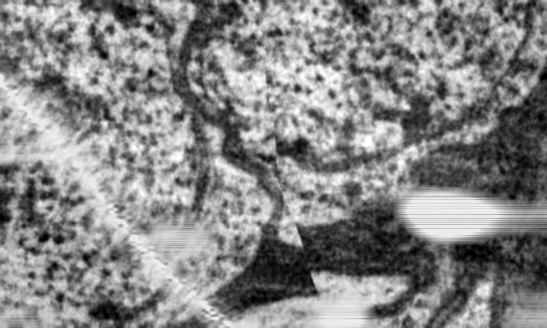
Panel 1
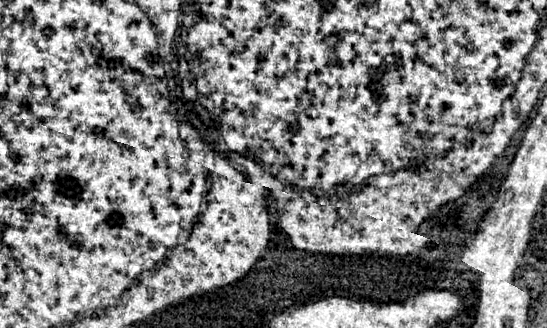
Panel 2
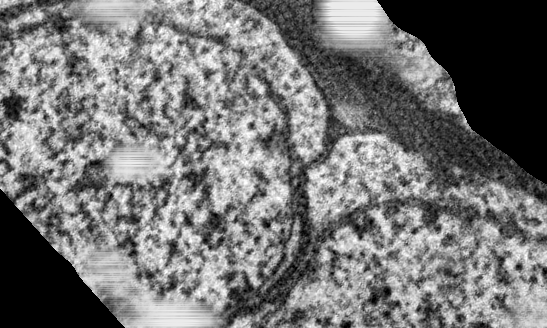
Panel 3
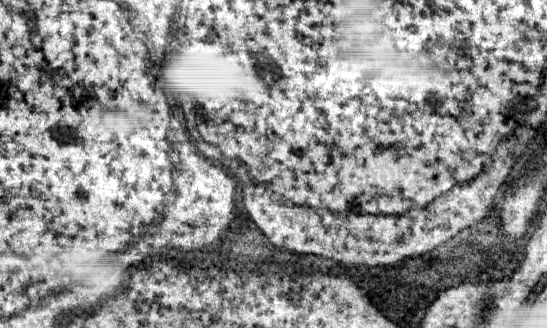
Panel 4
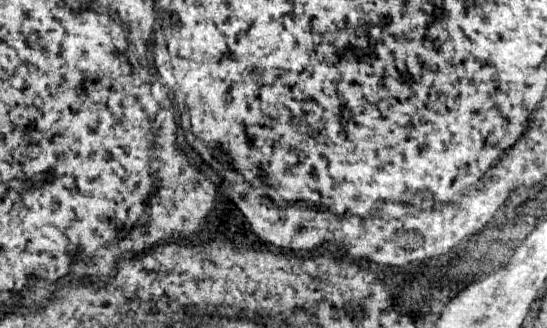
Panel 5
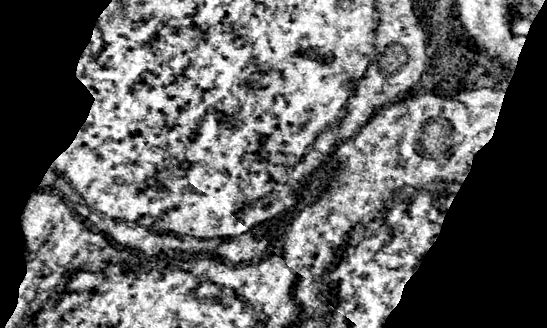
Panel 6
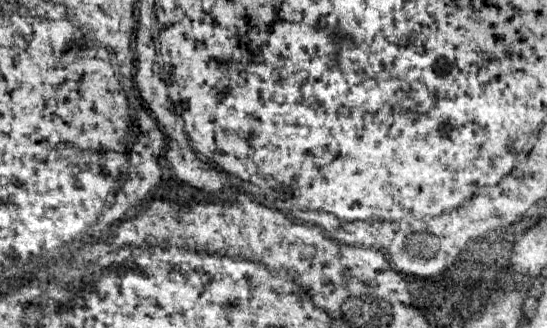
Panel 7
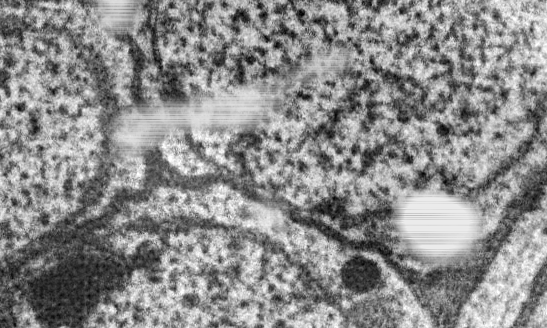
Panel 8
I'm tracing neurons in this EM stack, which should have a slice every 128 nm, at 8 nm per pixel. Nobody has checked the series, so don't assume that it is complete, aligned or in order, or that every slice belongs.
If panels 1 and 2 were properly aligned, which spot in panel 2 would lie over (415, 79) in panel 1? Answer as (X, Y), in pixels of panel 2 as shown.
(413, 92)

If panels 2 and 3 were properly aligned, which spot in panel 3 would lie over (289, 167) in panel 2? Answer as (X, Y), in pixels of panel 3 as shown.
(262, 140)

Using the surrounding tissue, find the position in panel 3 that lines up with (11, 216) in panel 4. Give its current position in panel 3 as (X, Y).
(487, 325)

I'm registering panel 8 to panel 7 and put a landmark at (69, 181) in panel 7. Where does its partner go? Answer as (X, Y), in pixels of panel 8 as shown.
(69, 181)

